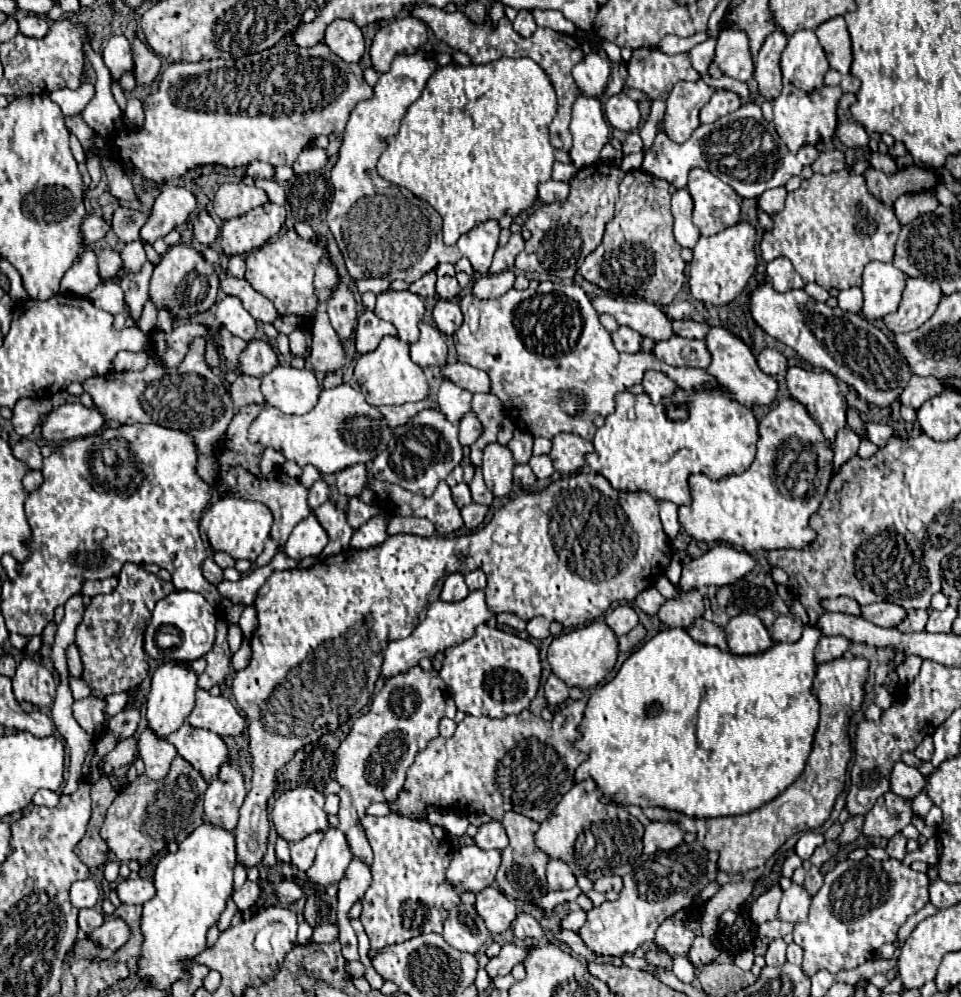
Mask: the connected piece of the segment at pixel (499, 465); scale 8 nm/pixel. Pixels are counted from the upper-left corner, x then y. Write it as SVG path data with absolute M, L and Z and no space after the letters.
M492 442L484 448L484 458L482 458L484 482L494 496L502 498L510 492L512 468L514 468L514 456L508 450L508 446Z

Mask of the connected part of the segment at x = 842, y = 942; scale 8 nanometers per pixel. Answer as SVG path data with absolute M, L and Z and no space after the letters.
M844 860L824 876L824 886L812 896L810 916L806 922L794 926L794 942L804 948L802 970L812 976L818 970L836 974L838 970L852 970L874 958L876 950L896 940L898 928L908 916L922 910L928 898L930 878L914 872L900 860Z

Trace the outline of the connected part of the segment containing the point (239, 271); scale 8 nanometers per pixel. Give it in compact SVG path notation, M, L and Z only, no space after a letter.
M240 256L230 258L230 264L228 264L230 276L234 276L234 278L244 278L244 270L246 270L246 266L244 266L244 260L242 260Z

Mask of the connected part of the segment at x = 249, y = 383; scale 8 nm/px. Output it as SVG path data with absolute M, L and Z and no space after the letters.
M240 374L238 380L230 386L230 396L234 402L234 412L238 414L242 406L250 404L264 404L264 396L260 394L260 380L252 376Z

